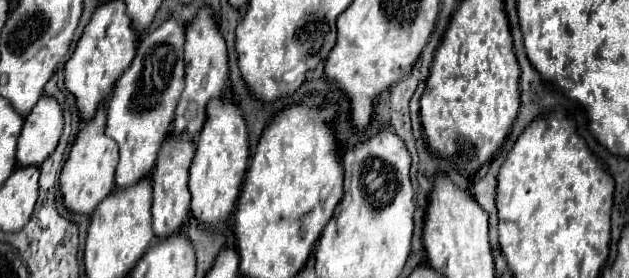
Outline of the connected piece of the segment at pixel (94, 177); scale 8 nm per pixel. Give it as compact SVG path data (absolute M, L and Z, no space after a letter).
M104 104L96 110L96 114L84 122L80 128L70 156L64 162L60 174L60 192L64 196L64 206L78 214L92 214L94 208L114 190L114 168L118 164L118 146L114 140L106 136L106 108Z

